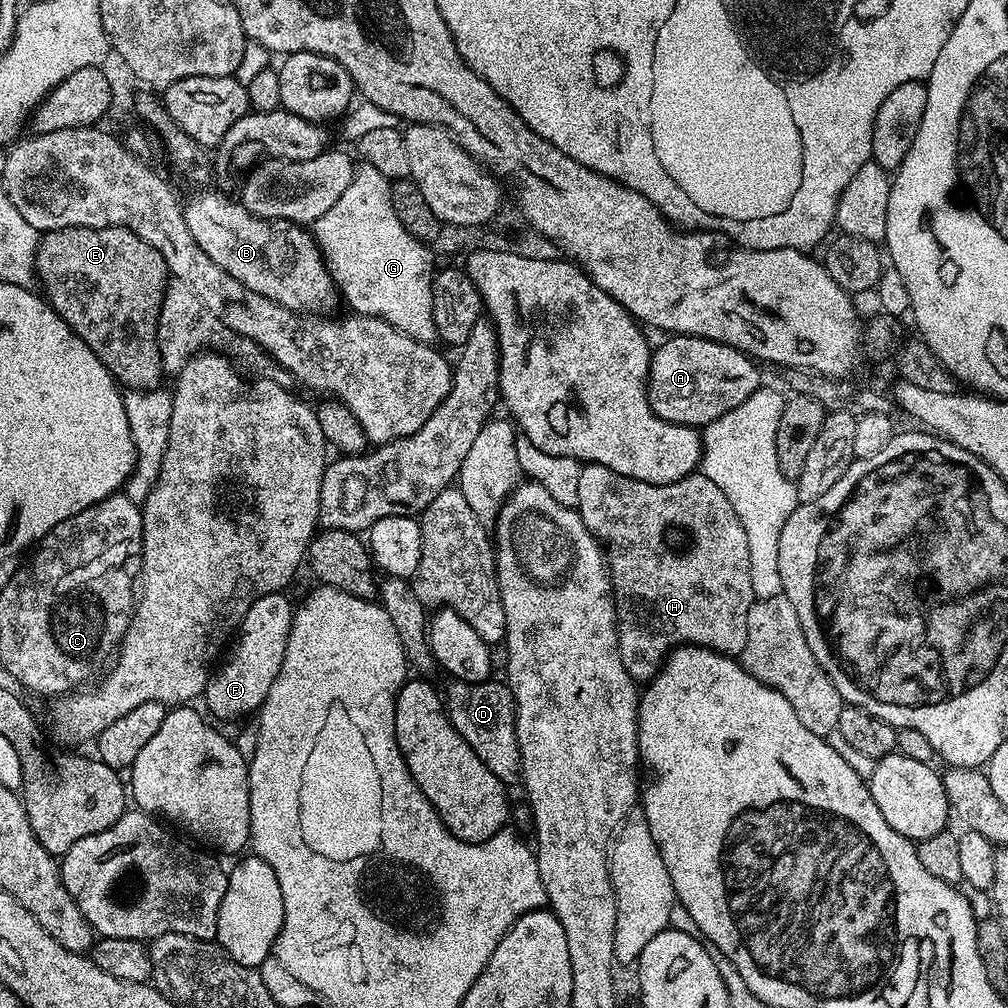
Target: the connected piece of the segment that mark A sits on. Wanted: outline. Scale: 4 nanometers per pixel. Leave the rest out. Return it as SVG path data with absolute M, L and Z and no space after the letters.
M669 335L661 348L655 349L648 367L647 394L658 418L671 424L703 426L722 414L742 406L750 394L762 386L757 361L746 352L701 336Z

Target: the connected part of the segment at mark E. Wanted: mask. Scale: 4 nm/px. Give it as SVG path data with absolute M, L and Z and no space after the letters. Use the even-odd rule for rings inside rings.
M59 228L39 237L35 279L44 287L44 299L68 323L70 330L74 330L74 334L94 350L117 385L138 392L150 392L161 387L162 369L156 331L170 273L162 254L158 254L154 246L138 238L138 234L129 228Z

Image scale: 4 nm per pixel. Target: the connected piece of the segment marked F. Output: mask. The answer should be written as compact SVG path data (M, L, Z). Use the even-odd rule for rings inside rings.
M271 592L258 598L258 602L246 610L246 618L242 618L235 633L228 661L213 671L204 687L202 703L208 707L209 717L232 720L235 716L248 716L251 712L253 715L264 705L266 694L270 694L270 686L274 686L274 678L278 678L292 629L294 604L286 597L284 592Z

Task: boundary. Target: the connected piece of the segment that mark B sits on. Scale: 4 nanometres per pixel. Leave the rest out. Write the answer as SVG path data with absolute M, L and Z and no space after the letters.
M200 190L197 196L192 196L183 205L184 217L186 218L186 226L190 226L190 234L194 234L194 242L198 242L198 246L202 246L202 250L206 250L206 254L214 262L218 262L218 266L222 266L222 270L226 270L226 274L230 274L230 278L238 278L238 282L242 282L242 286L246 286L250 290L254 290L254 294L262 294L266 298L270 298L274 302L278 302L282 306L286 306L292 312L301 314L332 314L336 308L336 300L338 304L338 285L334 279L333 273L330 271L324 253L320 250L320 245L316 243L315 235L307 227L290 224L287 220L264 220L260 216L250 214L244 209L243 204L235 199L227 200L220 192L204 192L208 190Z

